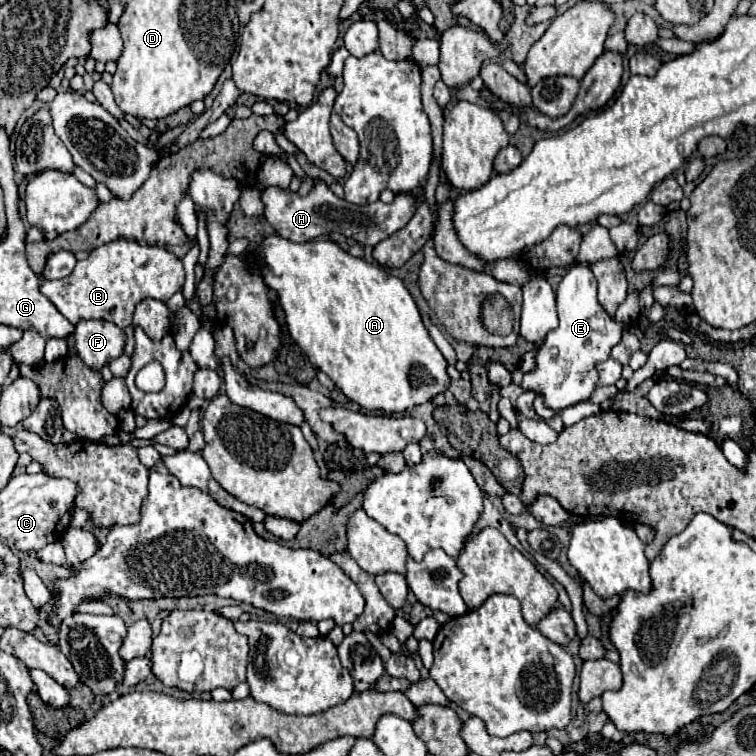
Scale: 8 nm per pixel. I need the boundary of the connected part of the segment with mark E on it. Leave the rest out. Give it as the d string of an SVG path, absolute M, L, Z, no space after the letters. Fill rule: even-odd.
M574 264L562 278L556 304L560 326L552 330L536 354L536 370L524 374L520 386L524 390L536 390L546 398L546 406L562 410L580 402L586 402L594 392L598 378L594 378L594 364L610 356L612 346L620 342L624 324L614 322L598 304L598 282L588 264Z

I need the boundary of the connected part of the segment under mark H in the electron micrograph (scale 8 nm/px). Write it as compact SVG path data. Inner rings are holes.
M316 180L316 186L304 198L292 190L268 186L262 190L262 204L266 208L264 216L274 226L276 234L290 242L310 242L320 234L340 232L348 238L354 238L362 246L366 244L376 246L378 242L382 242L384 238L392 236L394 232L402 230L408 224L408 220L416 214L418 196L414 192L408 192L408 194L396 194L390 204L376 200L366 206L356 206L334 196L322 180Z

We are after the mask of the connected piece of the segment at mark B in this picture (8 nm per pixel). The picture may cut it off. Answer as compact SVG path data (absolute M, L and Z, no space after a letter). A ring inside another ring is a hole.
M114 240L90 252L86 260L80 260L74 272L62 280L44 280L40 292L68 318L74 326L80 320L110 320L124 328L132 324L134 306L146 298L168 302L172 294L184 286L184 266L174 254L158 246L138 246L136 242Z

